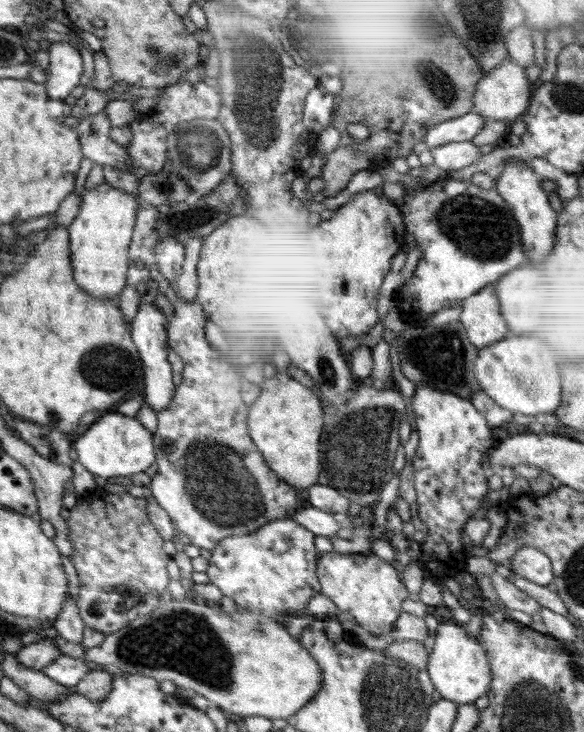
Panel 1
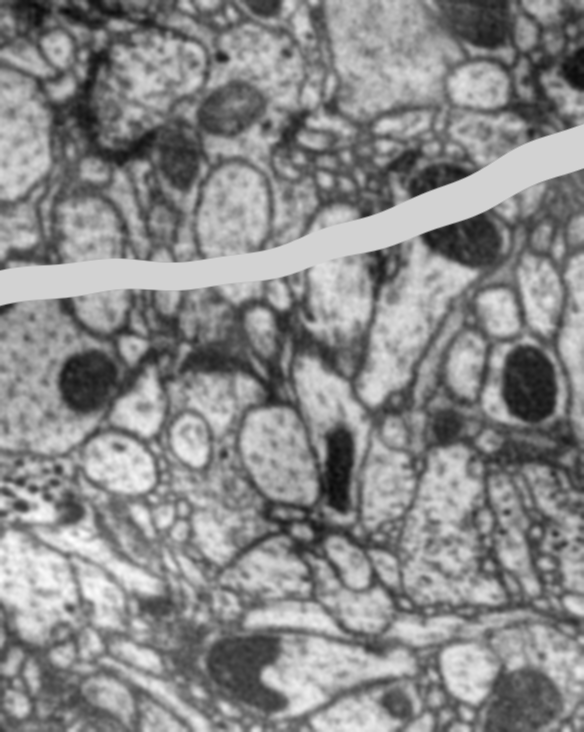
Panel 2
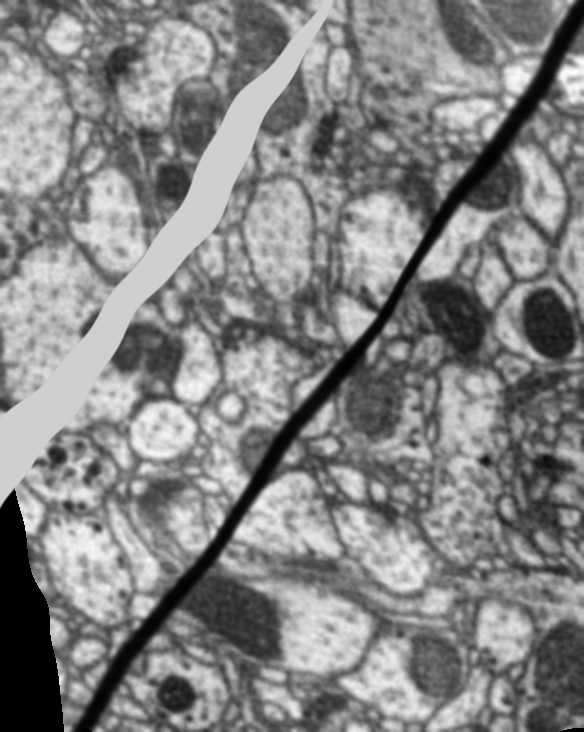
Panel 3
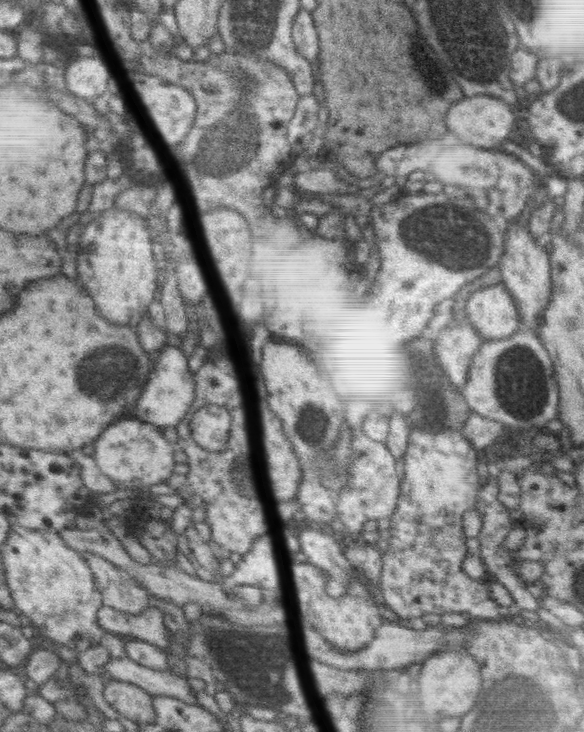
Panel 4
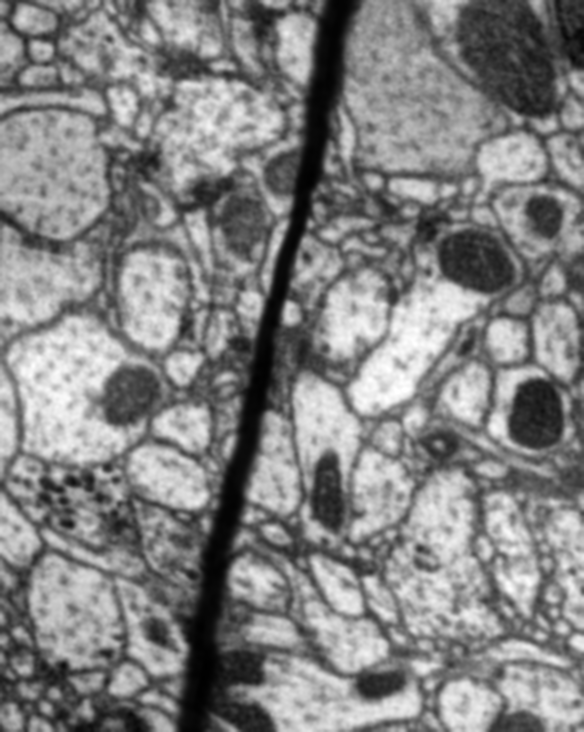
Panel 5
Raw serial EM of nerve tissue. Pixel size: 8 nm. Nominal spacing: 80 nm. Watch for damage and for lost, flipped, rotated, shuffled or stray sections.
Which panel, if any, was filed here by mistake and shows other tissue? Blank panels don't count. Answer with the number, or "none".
none

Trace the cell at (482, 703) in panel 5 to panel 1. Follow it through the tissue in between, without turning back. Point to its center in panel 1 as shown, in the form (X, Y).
(461, 670)

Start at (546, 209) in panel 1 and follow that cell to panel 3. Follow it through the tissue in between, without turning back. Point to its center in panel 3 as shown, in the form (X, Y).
(545, 201)

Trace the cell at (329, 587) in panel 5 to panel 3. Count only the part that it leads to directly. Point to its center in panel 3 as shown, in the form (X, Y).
(352, 481)

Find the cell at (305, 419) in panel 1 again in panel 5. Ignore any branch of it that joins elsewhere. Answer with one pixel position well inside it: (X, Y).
(262, 461)

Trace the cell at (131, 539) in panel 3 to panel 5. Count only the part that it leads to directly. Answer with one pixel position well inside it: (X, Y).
(157, 643)

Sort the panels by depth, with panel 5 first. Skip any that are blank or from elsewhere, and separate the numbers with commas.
5, 2, 4, 3, 1

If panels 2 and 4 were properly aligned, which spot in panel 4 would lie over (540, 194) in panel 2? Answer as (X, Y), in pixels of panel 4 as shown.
(528, 195)

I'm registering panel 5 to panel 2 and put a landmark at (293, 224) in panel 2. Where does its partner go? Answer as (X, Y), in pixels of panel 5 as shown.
(315, 273)

